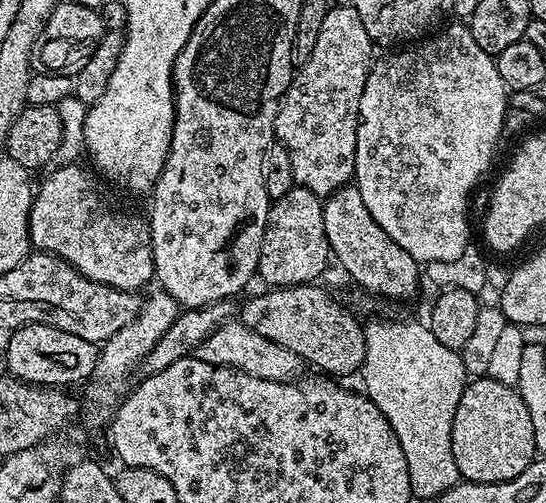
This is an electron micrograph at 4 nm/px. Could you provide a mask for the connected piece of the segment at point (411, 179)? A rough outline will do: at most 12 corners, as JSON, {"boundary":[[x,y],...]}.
{"boundary":[[465,22],[371,62],[353,182],[419,265],[471,242],[508,88]]}

